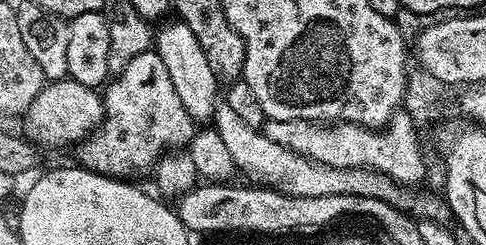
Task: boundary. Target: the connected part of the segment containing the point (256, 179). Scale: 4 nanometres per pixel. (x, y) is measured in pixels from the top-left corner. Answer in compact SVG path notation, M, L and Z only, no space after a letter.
M219 101L215 105L212 130L220 133L220 138L224 140L228 153L232 153L235 168L252 178L249 180L255 184L269 185L288 195L300 197L328 197L329 195L376 197L409 209L419 220L442 221L447 218L448 208L439 196L437 199L434 195L418 195L414 199L413 193L410 192L413 190L403 189L394 180L378 171L367 171L365 167L329 167L323 163L317 163L314 159L309 159L307 155L301 155L292 149L284 149L284 145L276 145L261 130L239 118L235 110L224 101Z

